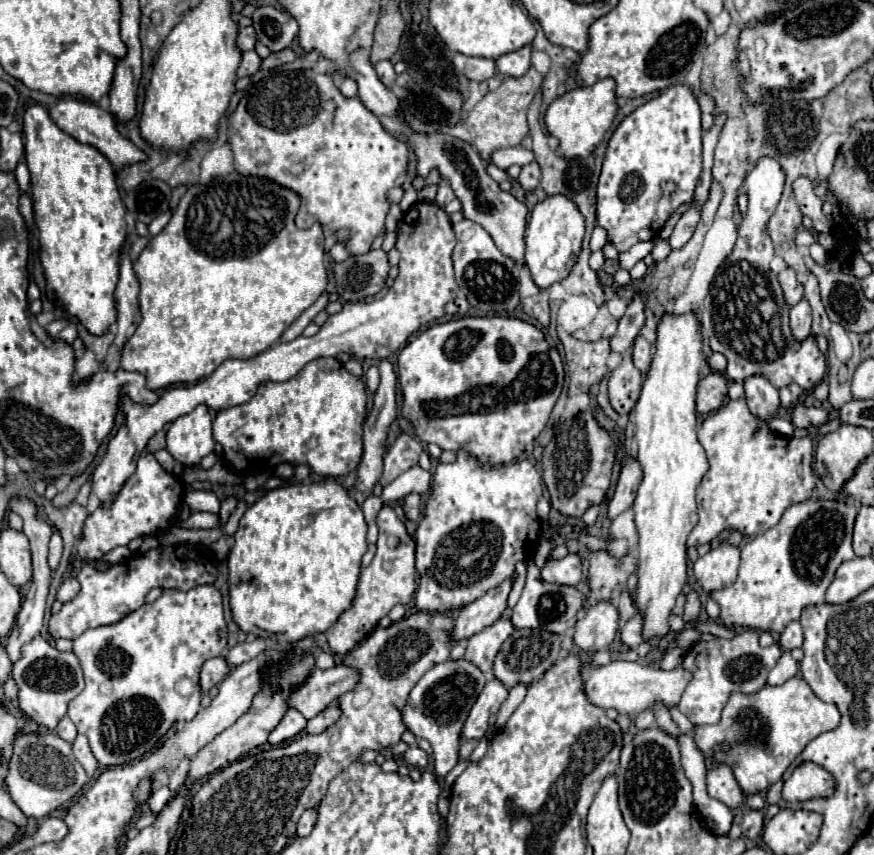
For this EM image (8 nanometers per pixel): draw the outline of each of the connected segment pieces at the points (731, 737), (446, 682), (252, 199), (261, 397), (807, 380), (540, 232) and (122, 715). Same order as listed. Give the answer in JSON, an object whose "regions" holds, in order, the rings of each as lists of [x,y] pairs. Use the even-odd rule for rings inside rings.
{"regions":[[[[792,677],[782,685],[764,685],[756,693],[734,691],[724,705],[722,719],[716,725],[696,725],[696,747],[720,765],[732,767],[740,789],[750,795],[768,789],[782,779],[790,763],[820,733],[834,729],[840,721],[838,707],[814,695],[802,677]],[[724,743],[728,749],[724,749]],[[714,747],[720,747],[718,751]]],[[[458,659],[434,665],[428,673],[422,675],[422,679],[410,691],[408,705],[402,711],[404,723],[416,737],[430,741],[434,751],[434,769],[440,778],[445,778],[458,763],[462,729],[484,683],[486,679],[482,671],[476,669],[476,665],[472,665],[466,659]]],[[[230,173],[224,179],[220,179],[220,185],[200,185],[190,187],[186,195],[180,199],[178,207],[172,213],[170,223],[146,245],[146,249],[140,253],[140,257],[134,263],[134,273],[140,281],[140,313],[142,323],[138,325],[136,333],[124,343],[122,357],[120,357],[120,369],[124,371],[138,371],[146,377],[146,385],[152,391],[160,391],[174,383],[196,383],[208,375],[214,373],[218,365],[222,365],[226,359],[250,359],[268,347],[272,347],[282,331],[302,315],[326,289],[328,273],[324,267],[324,233],[322,225],[314,223],[310,229],[298,229],[294,225],[294,215],[300,207],[300,197],[292,193],[290,189],[284,189],[270,179],[264,177],[242,177],[238,173]]],[[[318,357],[306,363],[298,375],[288,381],[264,381],[256,395],[238,407],[224,409],[214,419],[214,439],[224,447],[224,461],[238,471],[256,473],[278,463],[308,463],[320,477],[342,477],[352,473],[362,457],[362,423],[366,419],[366,385],[344,369],[334,357]]],[[[760,157],[754,165],[754,169],[748,171],[746,179],[744,179],[744,187],[748,193],[748,213],[742,219],[740,227],[738,227],[738,241],[734,251],[726,257],[726,261],[720,265],[720,269],[716,271],[716,277],[708,289],[708,297],[704,301],[704,311],[700,317],[702,329],[710,341],[712,351],[718,351],[722,355],[726,355],[728,359],[728,367],[726,367],[726,375],[732,381],[742,383],[744,377],[752,375],[752,373],[764,373],[772,385],[776,385],[780,389],[780,385],[788,385],[788,383],[798,383],[804,391],[814,389],[816,383],[822,381],[824,373],[826,373],[826,357],[818,351],[816,347],[816,339],[808,337],[806,341],[796,341],[790,333],[788,327],[788,311],[786,311],[786,301],[782,297],[782,289],[778,285],[776,275],[770,271],[770,261],[774,257],[774,247],[770,237],[766,235],[766,223],[770,219],[770,215],[774,213],[780,197],[782,197],[782,187],[784,187],[784,169],[782,165],[774,159],[774,157]]],[[[560,195],[546,197],[544,201],[536,203],[524,239],[526,239],[524,263],[530,269],[534,283],[540,289],[548,289],[552,283],[566,279],[574,263],[578,261],[584,239],[584,217],[576,209],[576,205],[572,205],[572,201],[568,201],[566,197]]],[[[202,585],[202,587],[196,587],[196,589],[190,589],[190,591],[178,591],[178,589],[164,589],[164,593],[154,601],[154,603],[146,603],[142,605],[140,609],[128,613],[126,617],[122,617],[118,623],[112,623],[112,625],[104,625],[104,627],[94,627],[94,629],[88,629],[84,631],[78,639],[74,639],[74,653],[76,657],[80,659],[80,665],[84,669],[84,679],[86,679],[86,689],[72,701],[72,705],[68,705],[68,717],[72,719],[72,723],[76,725],[78,733],[84,733],[90,741],[90,749],[94,753],[94,757],[98,759],[100,765],[104,767],[116,767],[116,765],[128,765],[140,757],[144,757],[146,753],[150,753],[158,741],[168,733],[168,729],[182,721],[182,723],[188,723],[196,717],[196,713],[200,711],[200,685],[198,685],[198,679],[200,679],[200,669],[204,665],[206,659],[210,657],[218,657],[226,647],[226,621],[224,621],[224,613],[222,613],[222,595],[220,591],[214,587],[214,585]]]]}

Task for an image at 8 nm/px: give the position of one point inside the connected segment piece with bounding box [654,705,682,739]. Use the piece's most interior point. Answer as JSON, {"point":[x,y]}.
{"point":[663,720]}

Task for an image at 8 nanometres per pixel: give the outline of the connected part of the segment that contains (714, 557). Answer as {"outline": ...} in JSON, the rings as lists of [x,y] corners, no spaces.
{"outline":[[[724,541],[722,545],[714,547],[696,561],[694,577],[700,589],[706,595],[712,595],[714,591],[726,589],[728,585],[732,585],[732,581],[736,581],[738,563],[740,563],[740,549]]]}

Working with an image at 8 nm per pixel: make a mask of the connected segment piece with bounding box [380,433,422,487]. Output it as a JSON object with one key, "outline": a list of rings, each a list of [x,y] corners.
{"outline":[[[400,433],[390,445],[390,449],[384,453],[384,475],[380,477],[380,485],[386,487],[404,471],[416,467],[420,453],[422,443],[416,437],[410,437],[408,433]]]}

